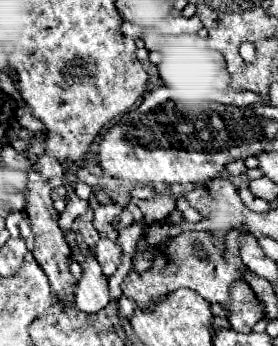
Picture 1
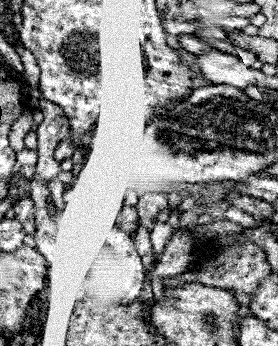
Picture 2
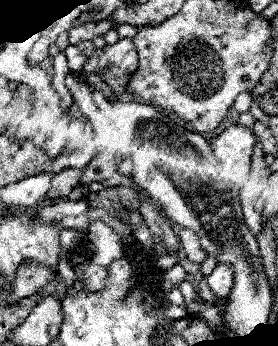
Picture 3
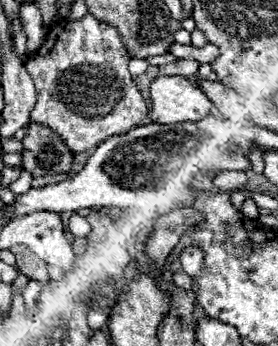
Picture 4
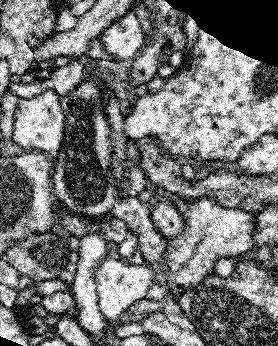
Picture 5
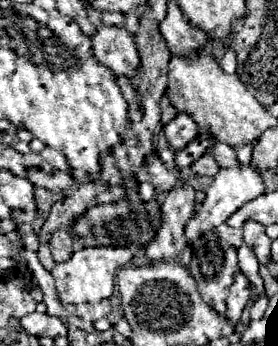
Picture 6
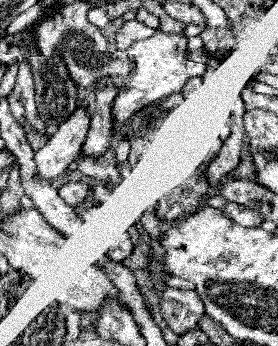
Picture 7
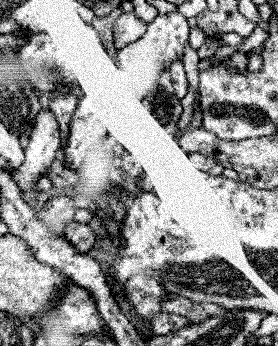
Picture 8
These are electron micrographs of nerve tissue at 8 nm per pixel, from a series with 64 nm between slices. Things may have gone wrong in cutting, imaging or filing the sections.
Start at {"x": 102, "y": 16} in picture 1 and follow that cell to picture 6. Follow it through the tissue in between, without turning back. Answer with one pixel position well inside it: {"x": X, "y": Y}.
{"x": 168, "y": 319}

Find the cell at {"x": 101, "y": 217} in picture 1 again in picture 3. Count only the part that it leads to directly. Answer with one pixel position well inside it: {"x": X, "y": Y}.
{"x": 104, "y": 170}

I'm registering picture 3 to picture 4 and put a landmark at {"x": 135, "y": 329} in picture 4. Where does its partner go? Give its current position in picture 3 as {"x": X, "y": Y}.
{"x": 15, "y": 232}

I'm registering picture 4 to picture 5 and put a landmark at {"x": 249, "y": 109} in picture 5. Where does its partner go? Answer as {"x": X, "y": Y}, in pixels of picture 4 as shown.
{"x": 249, "y": 300}

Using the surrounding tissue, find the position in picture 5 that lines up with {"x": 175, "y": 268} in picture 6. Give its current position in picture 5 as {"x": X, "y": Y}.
{"x": 39, "y": 216}

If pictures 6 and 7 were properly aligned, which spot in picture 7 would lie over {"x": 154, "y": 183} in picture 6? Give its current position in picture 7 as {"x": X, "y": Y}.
{"x": 116, "y": 170}

